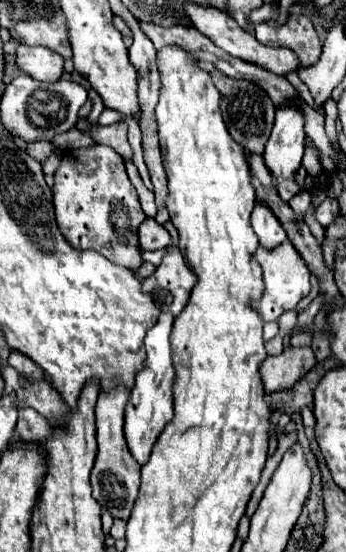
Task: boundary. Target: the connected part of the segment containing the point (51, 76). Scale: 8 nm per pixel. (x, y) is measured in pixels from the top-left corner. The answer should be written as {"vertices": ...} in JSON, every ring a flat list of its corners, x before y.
{"vertices":[[17,47,17,67,37,81,55,83,63,75,63,57,47,47]]}

